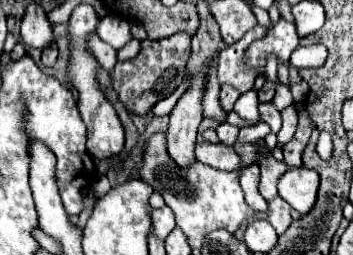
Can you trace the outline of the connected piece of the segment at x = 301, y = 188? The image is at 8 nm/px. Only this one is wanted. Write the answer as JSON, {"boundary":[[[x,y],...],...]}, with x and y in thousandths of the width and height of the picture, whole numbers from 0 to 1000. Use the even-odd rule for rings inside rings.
{"boundary":[[[822,659],[788,706],[788,761],[856,847],[873,839],[901,761],[901,675],[873,659]]]}

